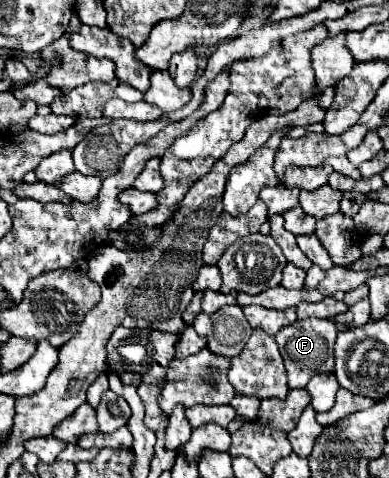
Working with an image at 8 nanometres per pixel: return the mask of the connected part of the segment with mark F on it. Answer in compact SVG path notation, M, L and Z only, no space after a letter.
M297 319L295 323L283 327L277 335L275 341L279 345L285 369L287 369L287 383L289 389L301 389L309 383L309 379L315 373L325 373L333 375L333 347L335 347L335 337L337 337L337 327L329 319Z

